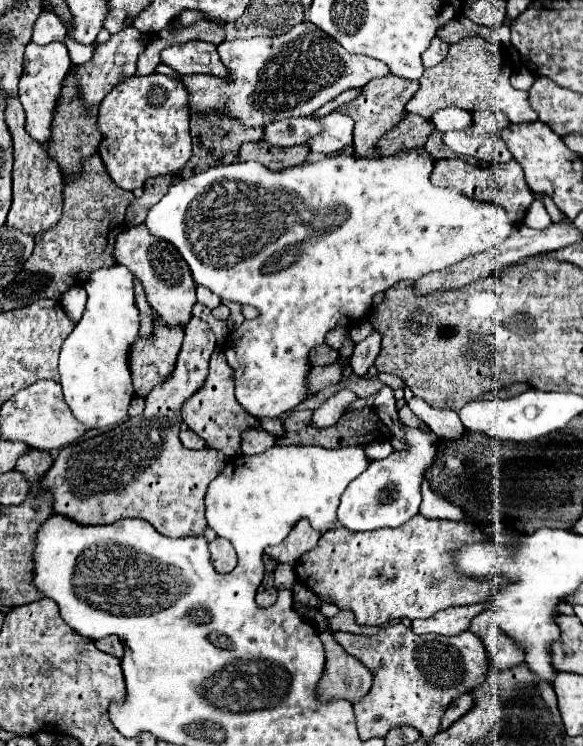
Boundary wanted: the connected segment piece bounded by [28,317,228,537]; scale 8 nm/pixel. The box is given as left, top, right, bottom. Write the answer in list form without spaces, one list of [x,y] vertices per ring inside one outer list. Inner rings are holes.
[[[192,319],[188,327],[184,327],[184,343],[176,361],[174,373],[168,377],[166,383],[152,389],[152,393],[146,397],[146,409],[140,417],[136,417],[136,423],[124,423],[116,425],[112,431],[104,431],[92,439],[72,443],[64,449],[60,449],[52,469],[48,475],[44,475],[32,489],[30,497],[50,493],[54,501],[54,513],[66,515],[82,525],[110,525],[118,519],[126,517],[138,517],[146,519],[168,537],[182,537],[182,535],[202,535],[206,527],[204,519],[204,493],[208,483],[222,471],[226,465],[226,455],[215,449],[204,447],[200,450],[190,450],[182,447],[178,439],[178,427],[182,423],[180,411],[188,397],[192,397],[200,387],[204,385],[204,379],[208,377],[208,361],[212,351],[216,349],[216,337],[208,323],[202,319]]]

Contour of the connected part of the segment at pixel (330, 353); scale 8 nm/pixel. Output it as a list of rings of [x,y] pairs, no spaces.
[[[326,343],[320,345],[318,349],[314,349],[314,351],[310,353],[310,365],[312,365],[312,367],[316,367],[316,365],[324,367],[326,363],[334,363],[334,361],[336,361],[336,351],[334,351],[334,349],[328,349]]]

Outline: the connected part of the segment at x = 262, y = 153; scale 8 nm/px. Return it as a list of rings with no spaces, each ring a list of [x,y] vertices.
[[[262,141],[244,143],[240,147],[240,155],[236,161],[260,161],[270,171],[282,171],[284,167],[302,165],[308,157],[308,145],[294,145],[294,147],[272,147]]]

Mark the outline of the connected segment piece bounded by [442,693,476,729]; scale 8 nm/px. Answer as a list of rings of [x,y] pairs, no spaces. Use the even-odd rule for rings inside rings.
[[[472,693],[460,695],[460,697],[446,709],[446,713],[444,713],[444,717],[442,717],[442,729],[450,727],[456,719],[460,719],[462,715],[466,715],[474,705],[476,705],[476,699],[474,699]]]

